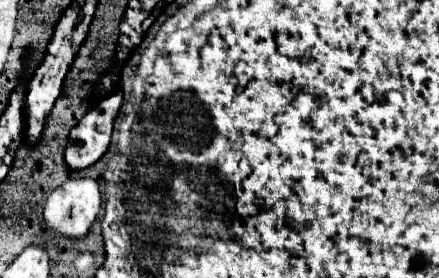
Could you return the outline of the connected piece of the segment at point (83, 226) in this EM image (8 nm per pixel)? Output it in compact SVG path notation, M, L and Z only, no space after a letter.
M81 177L81 179L67 179L61 187L57 187L49 195L43 215L47 225L53 227L57 235L79 239L89 231L91 223L97 219L99 209L101 209L101 193L97 181L93 177Z

